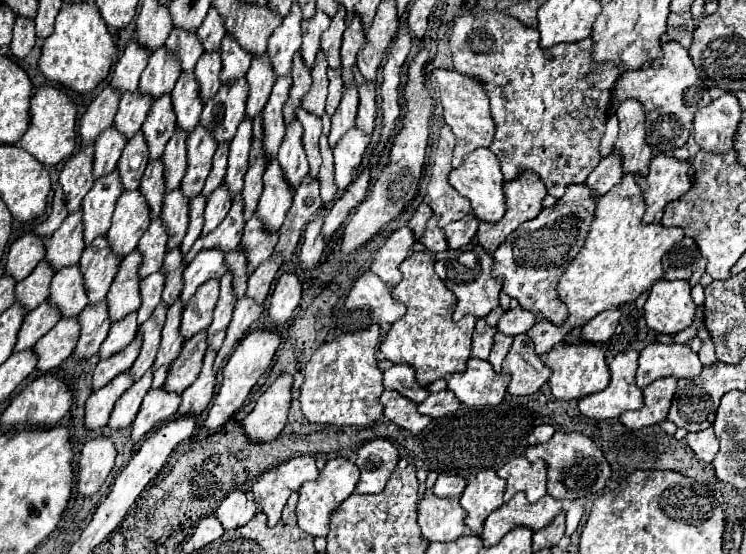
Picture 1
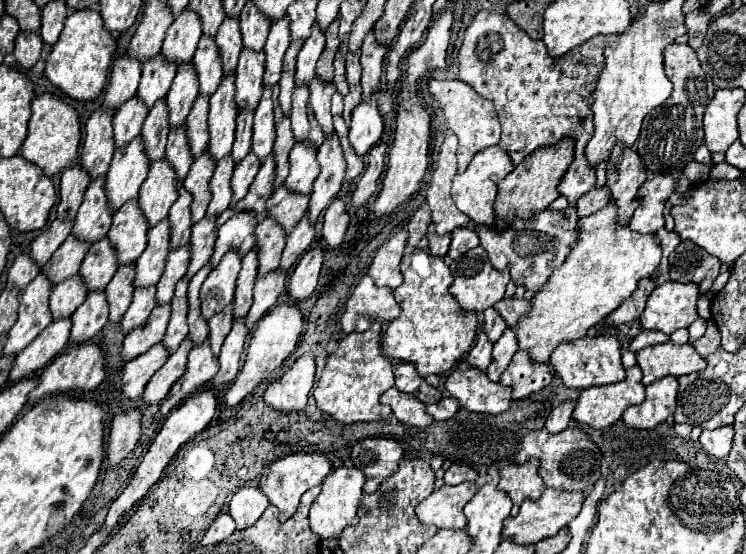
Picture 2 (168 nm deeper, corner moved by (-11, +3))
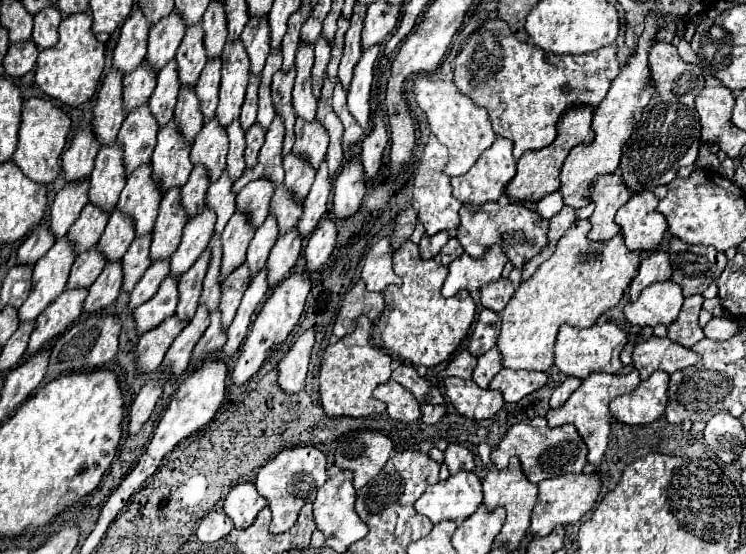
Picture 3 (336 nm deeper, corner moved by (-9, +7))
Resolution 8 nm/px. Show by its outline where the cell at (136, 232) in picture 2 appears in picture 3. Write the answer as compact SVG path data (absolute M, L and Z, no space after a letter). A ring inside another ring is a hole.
M150 165L136 169L128 177L116 209L132 217L134 231L138 237L142 237L150 233L154 225L154 217L158 215L158 205L160 205L160 197L158 197L158 189L154 189L154 181L150 181Z

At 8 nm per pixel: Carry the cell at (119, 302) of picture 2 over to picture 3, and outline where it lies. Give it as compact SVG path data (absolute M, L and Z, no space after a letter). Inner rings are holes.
M150 233L146 237L136 237L132 245L128 247L126 255L122 257L120 265L124 271L124 281L122 281L122 291L132 293L144 271L150 267L150 257L148 257L148 247L150 247Z

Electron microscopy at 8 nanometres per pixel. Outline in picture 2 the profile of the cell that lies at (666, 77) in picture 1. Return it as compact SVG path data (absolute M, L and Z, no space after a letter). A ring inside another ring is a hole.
M672 43L664 49L664 71L668 73L668 79L674 85L672 95L668 97L668 101L664 101L664 105L652 109L644 117L640 137L632 147L636 149L636 153L640 153L640 159L644 161L646 169L652 173L676 173L682 171L694 159L696 149L704 143L704 107L716 91L712 81L702 71L696 51L688 43Z

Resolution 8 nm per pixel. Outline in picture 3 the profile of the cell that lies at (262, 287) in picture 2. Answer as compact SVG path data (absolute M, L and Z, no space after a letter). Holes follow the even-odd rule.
M290 229L290 233L286 233L286 237L278 239L276 245L270 251L266 269L268 269L268 285L274 289L282 279L286 279L286 275L290 273L290 269L296 265L298 257L302 251L302 239L298 237L296 229Z

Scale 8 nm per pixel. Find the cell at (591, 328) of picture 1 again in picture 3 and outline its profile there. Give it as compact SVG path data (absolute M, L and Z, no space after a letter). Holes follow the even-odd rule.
M656 251L652 257L642 259L638 275L630 283L628 301L636 301L636 297L640 297L640 293L642 293L642 289L652 285L654 281L666 281L666 279L670 279L670 259L668 259L668 253Z

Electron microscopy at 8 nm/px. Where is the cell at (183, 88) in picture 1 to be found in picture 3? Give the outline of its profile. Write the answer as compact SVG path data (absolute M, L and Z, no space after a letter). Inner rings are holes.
M210 1L202 17L202 29L208 61L220 59L222 49L226 45L226 15L222 13L222 5L214 5L214 1Z

